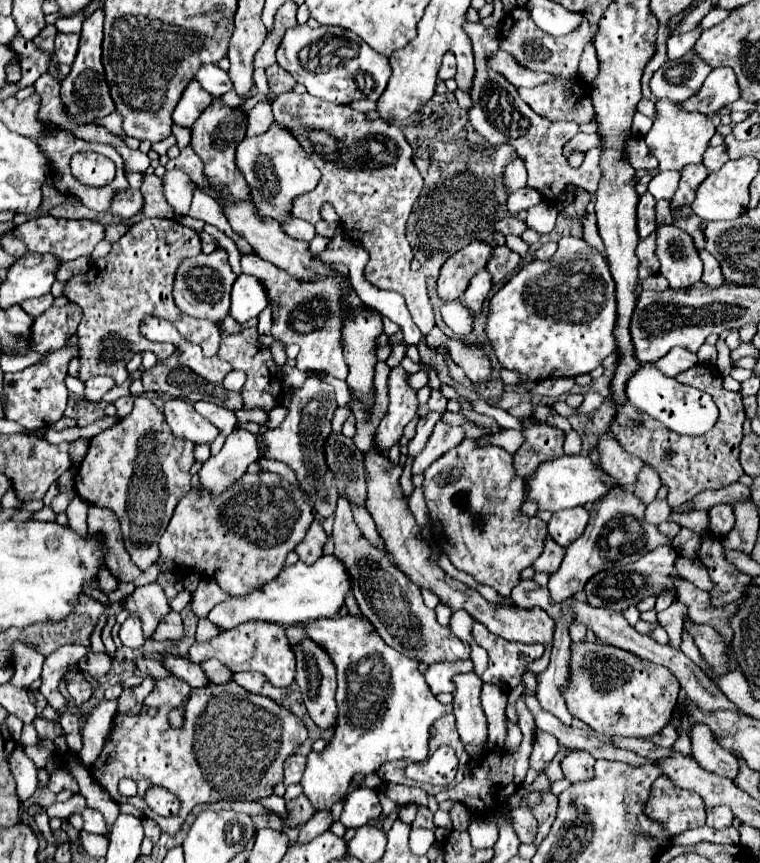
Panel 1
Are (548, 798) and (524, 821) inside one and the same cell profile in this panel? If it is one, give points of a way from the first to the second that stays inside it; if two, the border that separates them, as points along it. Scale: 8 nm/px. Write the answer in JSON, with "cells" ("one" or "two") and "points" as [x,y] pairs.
{"cells":"two","points":[[531,809],[532,814],[534,815],[534,818],[536,818],[536,820],[538,821],[539,826],[539,830],[536,839],[534,840],[534,843]]}

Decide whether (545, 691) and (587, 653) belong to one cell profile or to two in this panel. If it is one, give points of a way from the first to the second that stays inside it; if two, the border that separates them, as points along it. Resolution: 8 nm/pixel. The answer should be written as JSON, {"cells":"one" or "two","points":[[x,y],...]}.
{"cells":"two","points":[[573,643],[570,656],[570,679],[565,689],[563,689],[564,700],[566,701],[569,713],[573,717]]}

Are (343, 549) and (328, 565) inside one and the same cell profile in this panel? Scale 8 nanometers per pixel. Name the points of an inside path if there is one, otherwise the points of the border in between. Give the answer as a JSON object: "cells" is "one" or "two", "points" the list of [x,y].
{"cells":"two","points":[[333,555],[336,558],[338,558],[338,560],[341,560],[343,562],[344,568],[347,570],[349,581],[351,582],[351,593]]}

